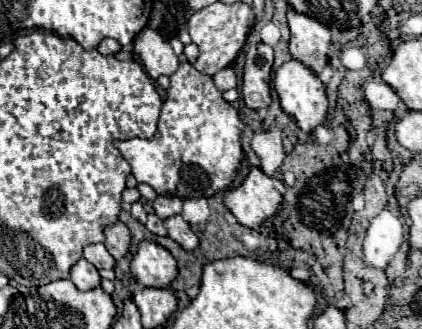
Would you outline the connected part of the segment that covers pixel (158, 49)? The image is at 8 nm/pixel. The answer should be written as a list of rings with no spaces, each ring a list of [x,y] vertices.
[[[145,27],[135,37],[133,45],[151,79],[157,79],[161,75],[171,77],[179,69],[179,59],[173,53],[173,47],[167,39],[163,39],[163,35],[157,29]]]

